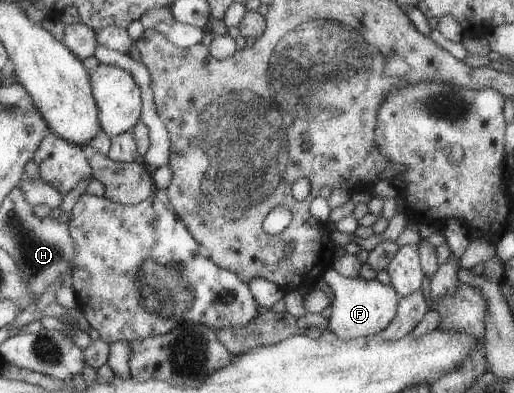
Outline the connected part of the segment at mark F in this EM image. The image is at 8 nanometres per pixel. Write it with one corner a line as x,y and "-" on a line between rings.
331,268
324,272
322,278
332,292
328,329
336,339
352,340
375,336
392,323
392,319
396,316
397,294
390,285
383,286
375,279
345,278

